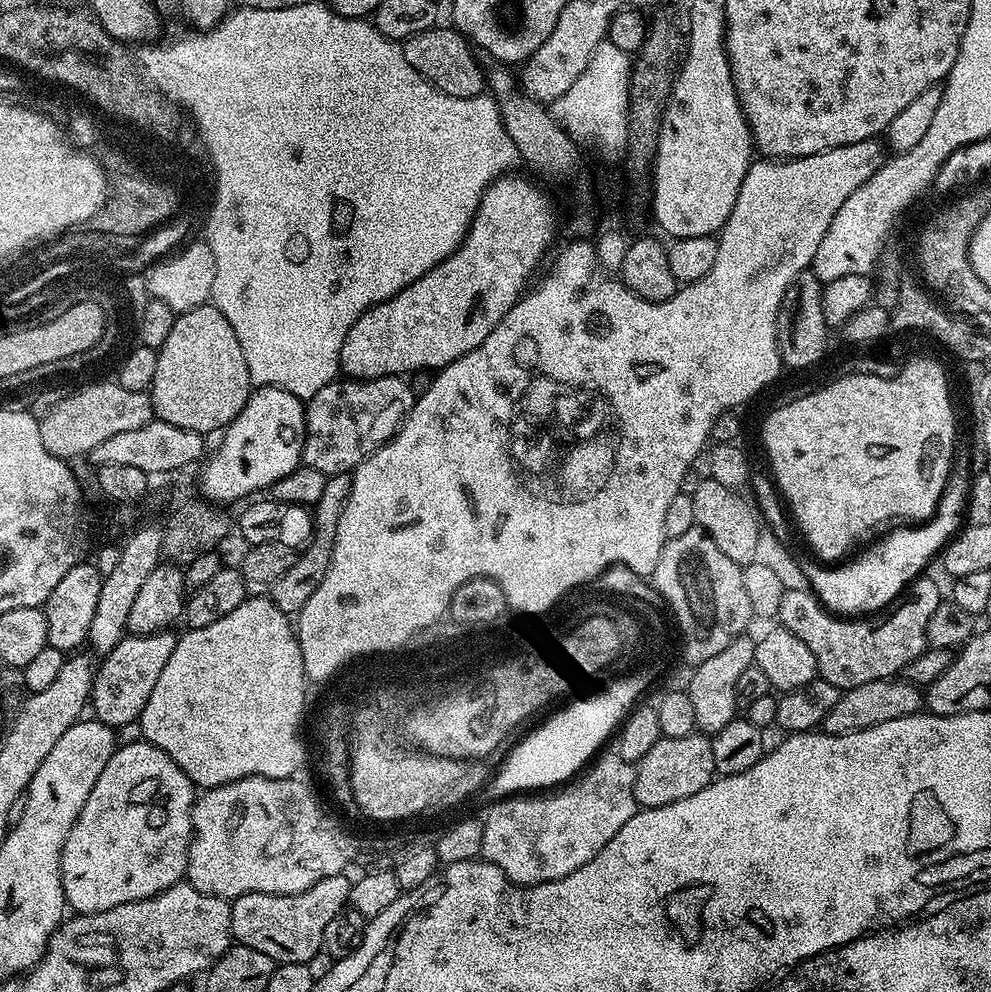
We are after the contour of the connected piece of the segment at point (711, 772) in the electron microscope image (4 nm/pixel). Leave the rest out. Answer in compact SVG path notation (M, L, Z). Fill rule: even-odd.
M693 734L686 738L661 736L636 764L634 798L640 808L666 806L670 802L690 798L690 794L698 794L698 790L711 784L715 776L714 750L707 735Z

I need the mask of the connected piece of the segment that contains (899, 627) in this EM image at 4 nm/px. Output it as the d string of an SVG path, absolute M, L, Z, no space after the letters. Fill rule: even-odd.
M928 574L917 576L891 604L887 604L885 608L867 618L841 618L829 612L821 604L815 592L807 587L804 588L785 587L782 600L778 605L779 627L794 634L794 638L799 638L810 649L810 654L814 654L819 679L830 682L841 690L862 686L862 682L886 680L903 673L904 667L914 662L914 658L918 658L918 654L922 654L928 647L926 626L930 623L934 610L938 610L942 602L940 588L928 577Z

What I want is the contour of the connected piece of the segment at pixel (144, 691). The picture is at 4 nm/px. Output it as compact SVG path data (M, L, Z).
M165 630L149 636L125 635L124 640L118 642L118 646L114 646L114 650L110 650L110 654L99 661L92 677L90 697L90 712L95 719L101 720L113 730L125 728L127 724L139 721L140 716L144 713L146 702L150 702L150 694L154 694L154 686L158 682L162 670L166 670L166 662L170 658L170 654L174 654L174 646L178 639L177 633L174 633L175 631Z

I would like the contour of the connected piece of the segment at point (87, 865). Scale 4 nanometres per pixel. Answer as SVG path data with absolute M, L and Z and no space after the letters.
M147 742L120 744L113 752L110 762L106 762L106 770L102 770L102 774L98 774L98 782L94 782L94 790L90 790L90 798L86 798L86 806L82 806L82 814L78 814L78 822L74 822L70 834L66 834L66 842L62 846L62 858L60 859L65 905L73 913L89 916L102 910L114 910L114 906L122 906L126 902L148 900L151 896L157 896L162 890L181 883L188 871L188 847L192 841L193 803L194 785L191 778L161 748Z

